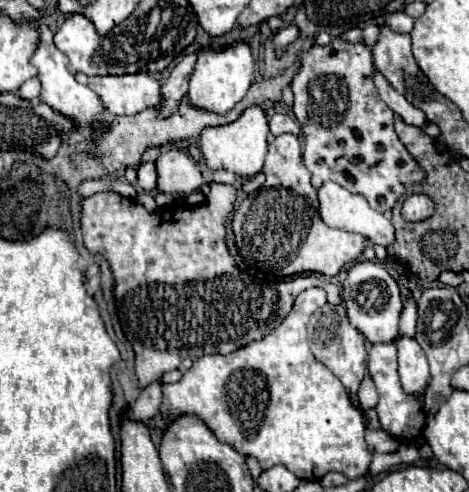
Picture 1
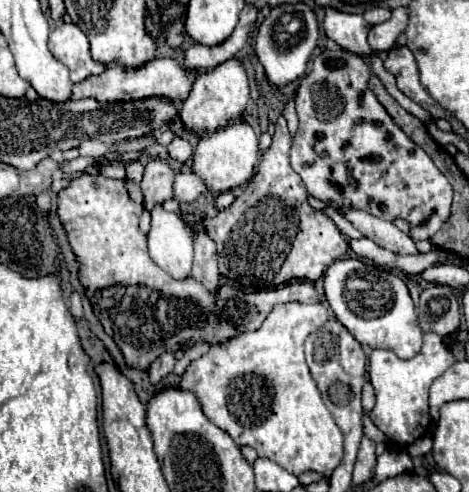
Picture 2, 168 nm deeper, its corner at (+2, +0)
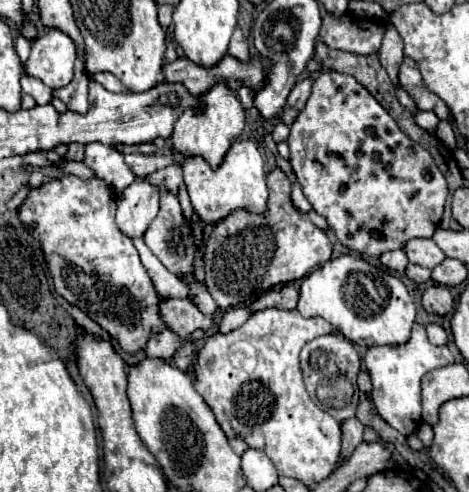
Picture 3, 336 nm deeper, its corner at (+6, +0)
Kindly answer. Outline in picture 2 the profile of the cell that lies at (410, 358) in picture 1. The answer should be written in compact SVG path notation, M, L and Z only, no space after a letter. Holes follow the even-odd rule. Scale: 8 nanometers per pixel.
M342 258L324 272L324 296L338 322L370 348L392 348L398 358L412 358L422 348L422 330L406 284L378 264Z

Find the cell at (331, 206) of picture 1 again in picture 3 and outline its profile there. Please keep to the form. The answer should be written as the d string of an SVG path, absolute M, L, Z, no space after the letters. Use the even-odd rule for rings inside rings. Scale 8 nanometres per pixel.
M426 238L408 240L404 244L404 252L412 264L418 264L424 268L434 268L446 258L444 252L434 244L434 240L426 240Z

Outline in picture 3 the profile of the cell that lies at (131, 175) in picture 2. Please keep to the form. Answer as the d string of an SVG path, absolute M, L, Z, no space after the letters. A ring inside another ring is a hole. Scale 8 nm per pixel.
M92 142L86 146L84 154L84 162L94 170L94 174L116 188L116 192L122 192L134 182L136 176L132 168L124 162L124 154L120 154L114 146Z

